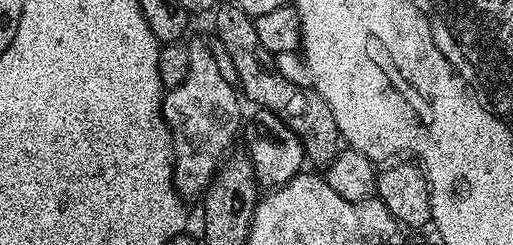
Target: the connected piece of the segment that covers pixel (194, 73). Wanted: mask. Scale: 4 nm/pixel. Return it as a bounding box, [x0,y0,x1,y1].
[162,42,242,197]

